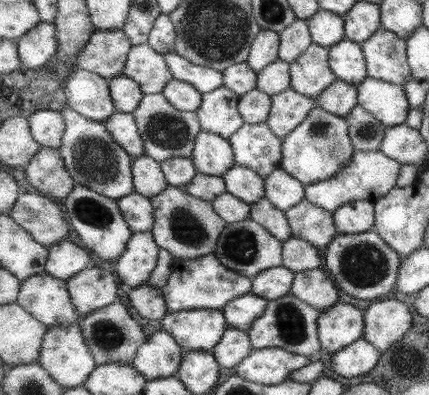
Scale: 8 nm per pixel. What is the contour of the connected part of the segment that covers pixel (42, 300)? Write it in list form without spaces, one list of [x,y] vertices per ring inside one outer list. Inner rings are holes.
[[[47,272],[36,274],[21,282],[18,304],[48,328],[77,323],[80,314],[73,303],[67,280]]]

